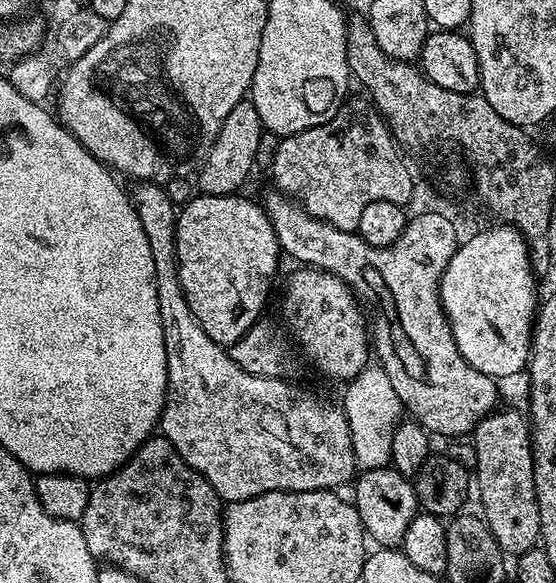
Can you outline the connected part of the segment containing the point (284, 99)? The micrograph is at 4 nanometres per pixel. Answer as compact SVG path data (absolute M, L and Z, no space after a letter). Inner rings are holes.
M276 24L272 32L263 29L260 35L250 99L265 129L283 138L330 122L345 103L348 80L350 84L346 48L332 48L332 32L296 32L296 40L292 40L292 32L284 32L284 28Z

